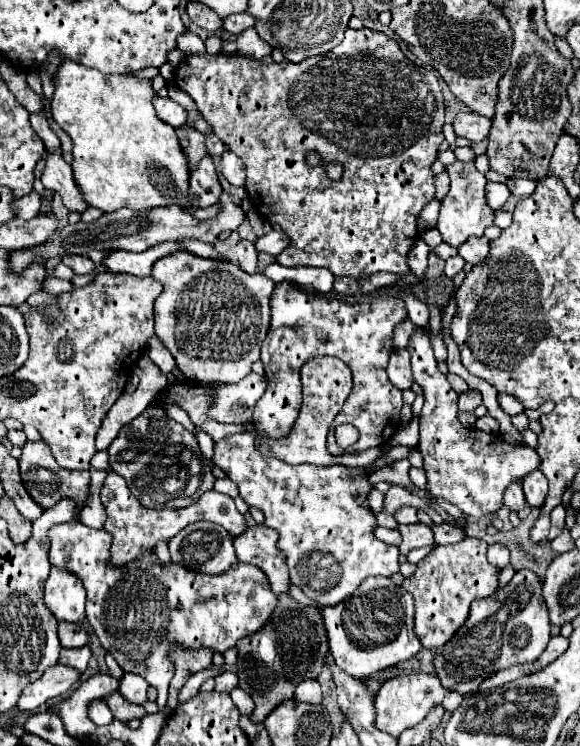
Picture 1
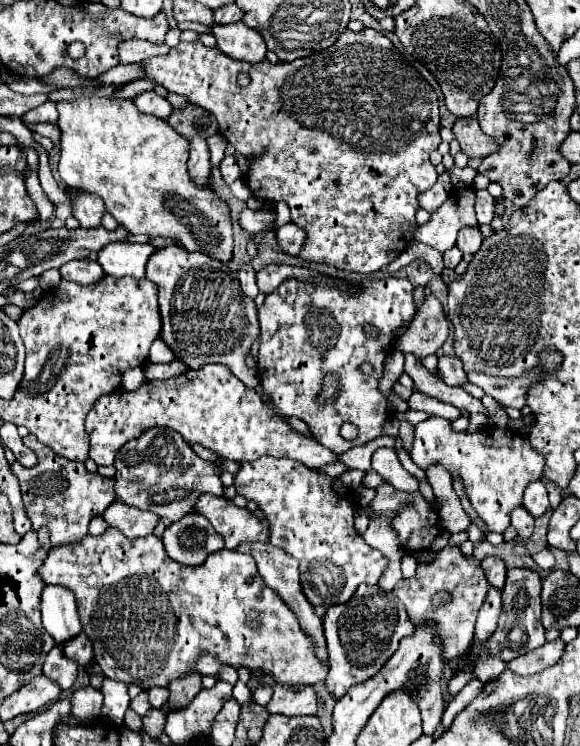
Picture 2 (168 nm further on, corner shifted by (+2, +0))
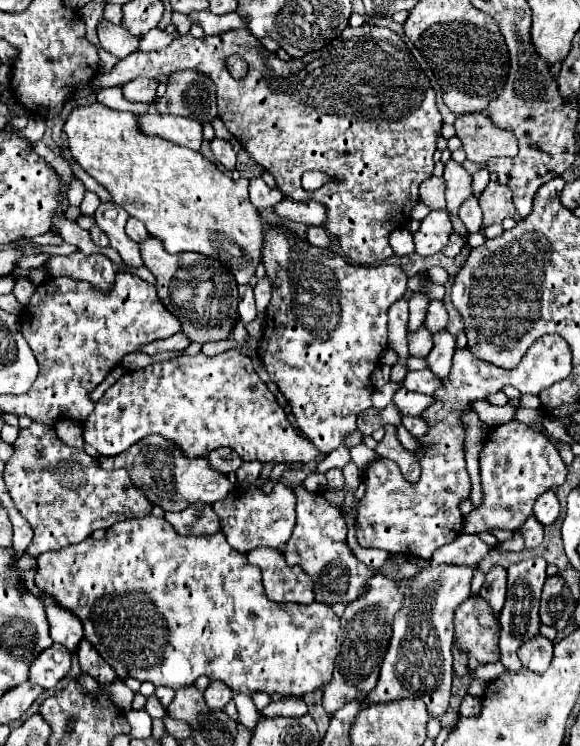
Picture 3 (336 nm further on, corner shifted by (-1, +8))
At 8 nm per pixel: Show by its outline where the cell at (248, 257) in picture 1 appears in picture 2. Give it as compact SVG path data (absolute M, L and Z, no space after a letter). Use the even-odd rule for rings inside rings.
M252 264L240 266L240 270L238 270L238 282L240 282L240 288L244 290L244 294L248 294L248 298L256 298L258 296L256 270L252 268Z

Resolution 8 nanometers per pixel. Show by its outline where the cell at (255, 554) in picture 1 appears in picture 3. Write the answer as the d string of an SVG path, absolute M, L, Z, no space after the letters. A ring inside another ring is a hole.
M263 546L249 550L247 558L251 564L261 568L263 586L271 600L297 602L297 604L315 602L315 594L311 590L311 578L299 566L287 566L279 550Z

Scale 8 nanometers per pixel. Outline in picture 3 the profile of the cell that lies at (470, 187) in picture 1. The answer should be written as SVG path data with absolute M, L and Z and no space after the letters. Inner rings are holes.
M449 210L431 212L425 220L421 220L421 228L413 234L415 252L419 256L431 256L441 252L447 246L451 232L453 224Z

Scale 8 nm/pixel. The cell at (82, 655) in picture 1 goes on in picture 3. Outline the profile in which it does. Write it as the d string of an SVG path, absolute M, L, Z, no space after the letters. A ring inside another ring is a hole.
M53 644L43 650L39 658L31 664L29 680L43 686L45 690L55 688L71 670L71 652L63 644Z

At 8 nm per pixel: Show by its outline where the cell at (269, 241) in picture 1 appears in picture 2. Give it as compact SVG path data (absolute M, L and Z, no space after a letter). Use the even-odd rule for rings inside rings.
M292 222L280 226L280 228L276 230L276 236L278 236L280 248L282 248L284 252L292 254L292 256L296 256L296 254L302 250L304 242L306 242L304 230L300 230L300 226L296 226L296 224L292 224Z

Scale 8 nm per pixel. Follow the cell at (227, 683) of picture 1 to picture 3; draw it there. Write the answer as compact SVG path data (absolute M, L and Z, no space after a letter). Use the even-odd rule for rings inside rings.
M211 682L209 688L205 690L205 702L211 710L221 710L233 696L233 690L229 686L225 686L225 682Z

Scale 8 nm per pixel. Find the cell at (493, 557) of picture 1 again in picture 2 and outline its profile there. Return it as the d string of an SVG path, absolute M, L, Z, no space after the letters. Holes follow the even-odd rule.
M488 556L488 558L484 558L484 560L482 560L482 564L480 564L480 566L482 566L484 574L486 574L488 584L490 584L490 586L494 586L494 588L498 588L498 590L502 590L504 580L506 580L506 566L504 566L504 562L502 562L500 558Z

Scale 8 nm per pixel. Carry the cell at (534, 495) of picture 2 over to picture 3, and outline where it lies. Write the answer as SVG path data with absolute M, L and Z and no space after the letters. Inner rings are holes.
M553 490L539 494L539 498L535 500L535 506L533 506L533 514L545 526L555 522L555 518L559 516L559 502L557 502L557 496Z

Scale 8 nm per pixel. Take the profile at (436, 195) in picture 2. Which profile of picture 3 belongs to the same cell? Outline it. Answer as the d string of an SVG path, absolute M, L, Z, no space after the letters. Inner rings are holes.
M431 176L425 182L421 182L419 186L419 198L431 208L431 210L443 210L445 208L445 190L447 184L443 178Z

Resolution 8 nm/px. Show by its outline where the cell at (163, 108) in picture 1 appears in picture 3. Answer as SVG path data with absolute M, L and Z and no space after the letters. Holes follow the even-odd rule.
M135 78L123 86L123 96L129 102L155 104L157 102L157 80L151 78Z

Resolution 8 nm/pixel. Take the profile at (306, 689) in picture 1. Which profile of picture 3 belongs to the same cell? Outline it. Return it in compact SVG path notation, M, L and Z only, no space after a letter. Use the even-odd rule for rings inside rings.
M283 696L281 700L271 702L269 706L265 706L261 710L263 716L301 716L303 712L307 712L307 704L303 702L301 696L297 696L297 698Z

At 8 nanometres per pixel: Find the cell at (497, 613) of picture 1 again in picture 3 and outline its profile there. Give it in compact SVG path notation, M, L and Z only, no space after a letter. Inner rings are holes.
M529 558L521 560L509 566L509 582L507 582L507 600L503 610L499 612L499 624L501 624L501 636L499 636L499 652L501 652L501 664L509 670L519 670L521 662L517 658L517 650L525 640L531 640L539 634L539 600L541 600L541 588L545 582L545 568L547 562L543 558Z

